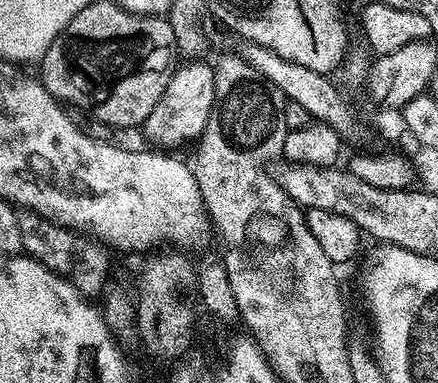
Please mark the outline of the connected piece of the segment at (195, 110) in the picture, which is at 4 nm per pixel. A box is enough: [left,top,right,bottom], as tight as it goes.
[142,60,216,148]

